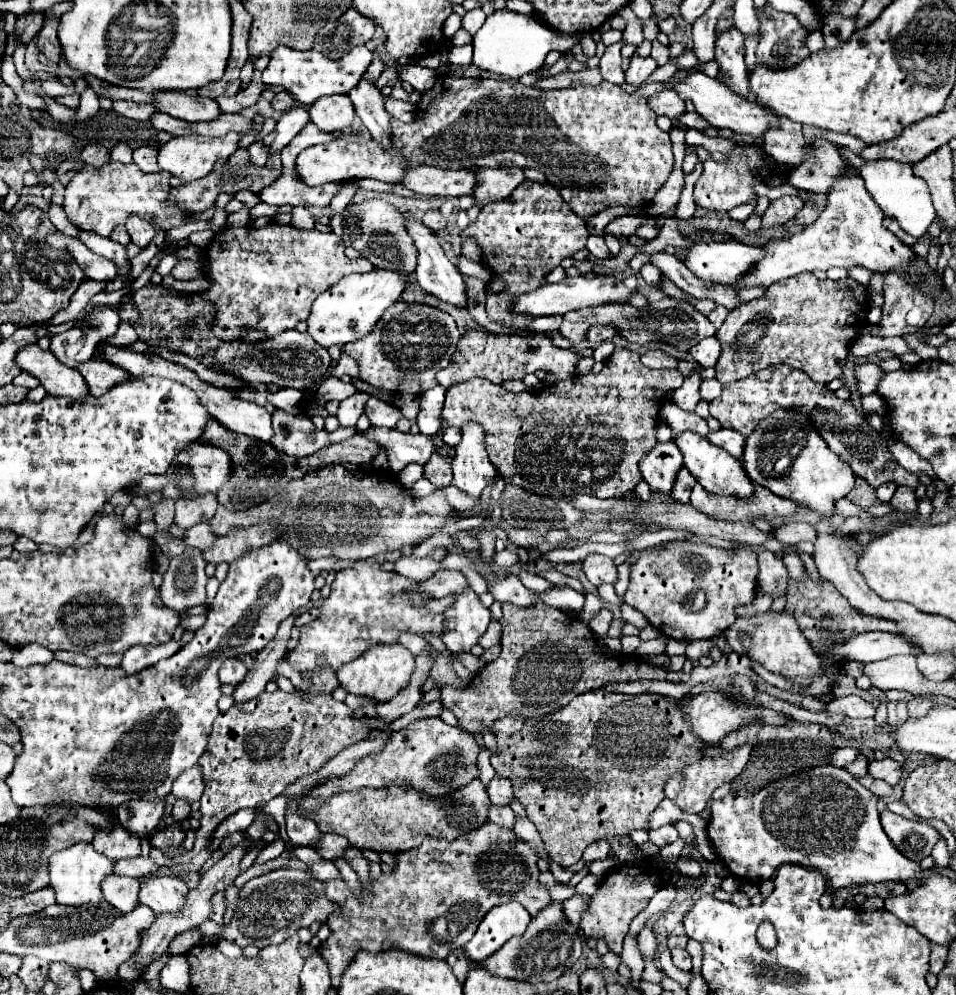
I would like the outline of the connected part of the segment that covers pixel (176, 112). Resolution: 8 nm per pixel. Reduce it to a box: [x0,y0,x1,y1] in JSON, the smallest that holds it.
[153,92,223,122]

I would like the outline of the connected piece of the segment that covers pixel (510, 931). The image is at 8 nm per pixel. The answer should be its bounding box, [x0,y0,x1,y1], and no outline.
[463,902,531,962]

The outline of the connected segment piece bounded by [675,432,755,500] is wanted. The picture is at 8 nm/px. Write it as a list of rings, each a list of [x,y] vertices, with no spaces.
[[[685,432],[677,436],[675,442],[683,454],[685,460],[685,468],[693,474],[693,478],[711,494],[719,494],[719,496],[735,496],[741,500],[747,500],[753,496],[755,492],[755,484],[753,480],[745,474],[741,462],[733,456],[729,456],[729,452],[721,450],[719,446],[713,446],[707,438],[693,434],[693,432]]]

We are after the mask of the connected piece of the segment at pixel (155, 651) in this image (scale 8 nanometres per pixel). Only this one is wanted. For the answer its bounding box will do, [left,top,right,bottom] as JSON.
[121,640,181,674]

